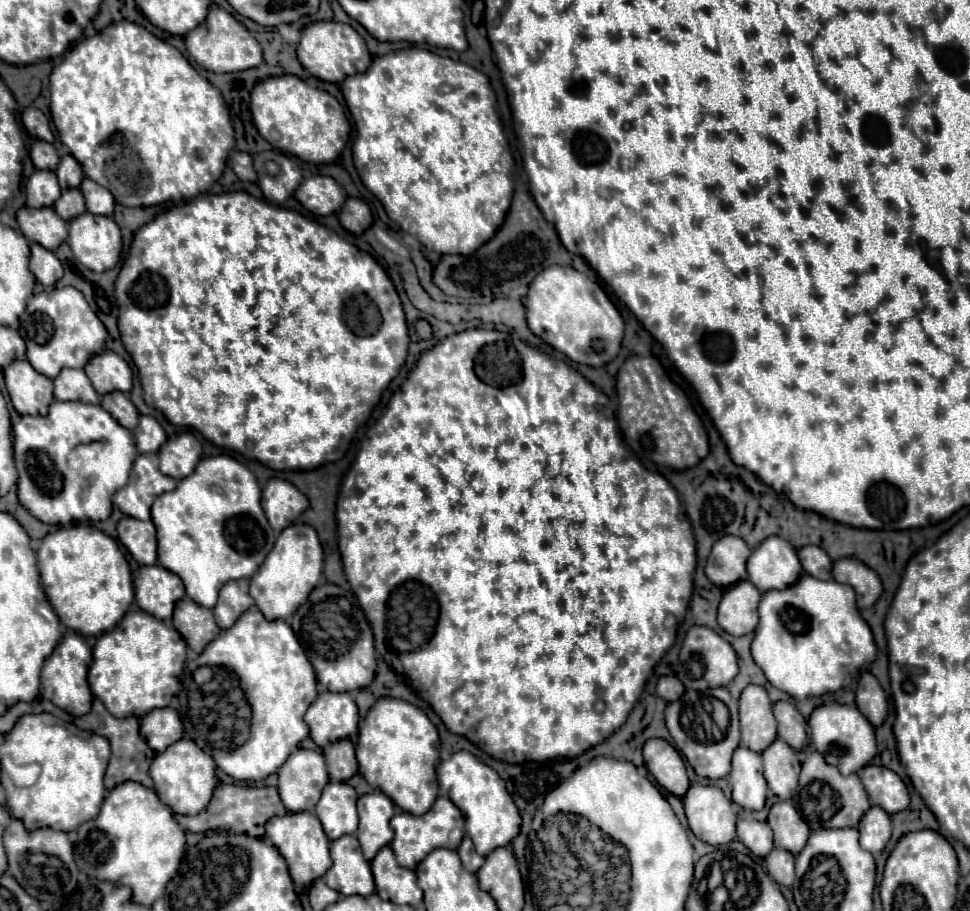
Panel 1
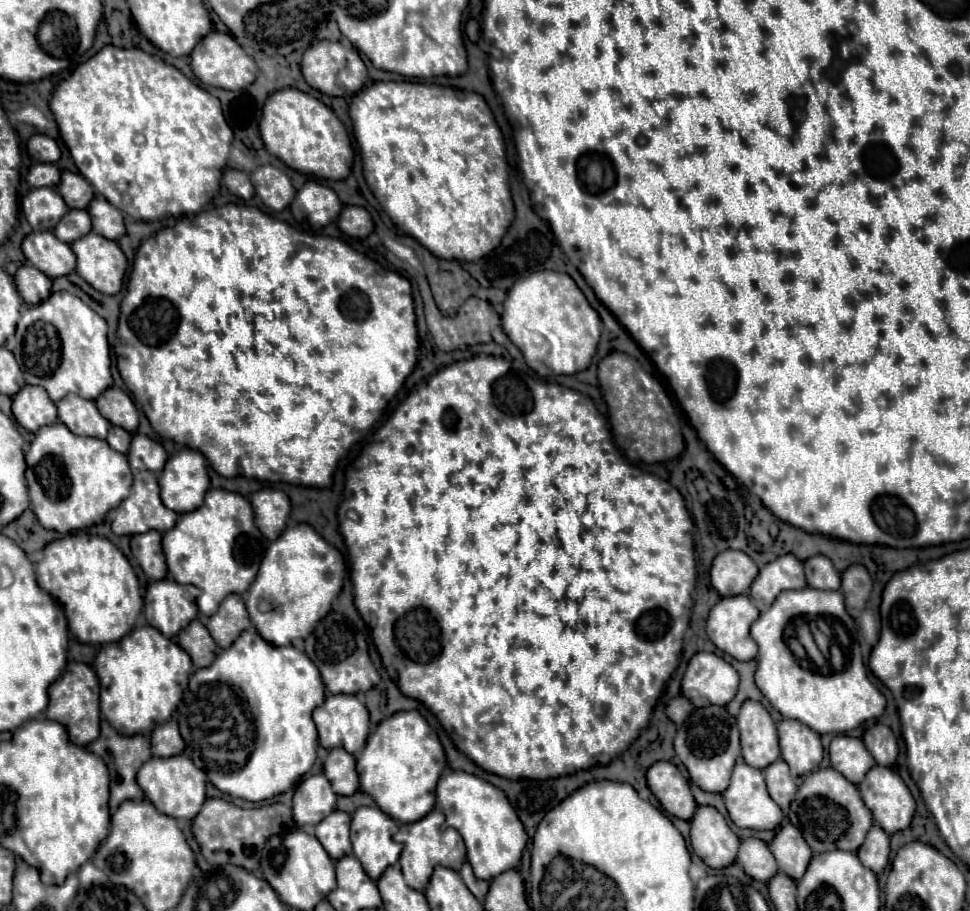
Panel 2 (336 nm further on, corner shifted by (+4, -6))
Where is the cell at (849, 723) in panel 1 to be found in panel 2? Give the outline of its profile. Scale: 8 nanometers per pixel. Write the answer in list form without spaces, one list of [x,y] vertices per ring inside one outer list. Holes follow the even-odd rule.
[[[837,735],[831,741],[829,757],[833,769],[845,775],[845,779],[849,779],[853,785],[859,785],[867,771],[875,765],[875,759],[869,755],[863,741],[847,735]]]

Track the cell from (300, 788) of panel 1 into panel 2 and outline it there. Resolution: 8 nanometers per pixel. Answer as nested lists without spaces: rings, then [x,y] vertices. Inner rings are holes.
[[[311,775],[303,779],[293,795],[293,817],[297,825],[317,825],[335,811],[337,795],[325,775]]]

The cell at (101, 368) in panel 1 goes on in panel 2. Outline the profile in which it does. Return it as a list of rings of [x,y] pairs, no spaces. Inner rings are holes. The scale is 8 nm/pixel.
[[[109,387],[105,393],[97,397],[97,409],[105,419],[109,419],[113,425],[123,427],[129,433],[137,431],[139,425],[139,415],[133,405],[133,401],[119,389],[119,387]]]

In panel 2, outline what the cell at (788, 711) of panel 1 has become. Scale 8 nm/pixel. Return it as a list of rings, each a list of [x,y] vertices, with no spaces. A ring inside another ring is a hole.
[[[783,719],[777,729],[781,757],[785,759],[793,775],[807,775],[815,771],[823,761],[821,737],[793,719]]]

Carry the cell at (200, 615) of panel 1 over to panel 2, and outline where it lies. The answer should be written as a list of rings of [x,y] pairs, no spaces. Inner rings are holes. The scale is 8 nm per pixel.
[[[197,619],[179,631],[175,643],[181,645],[189,653],[195,669],[209,667],[217,653],[217,645],[215,645],[213,637],[205,629],[205,625],[199,623]]]

